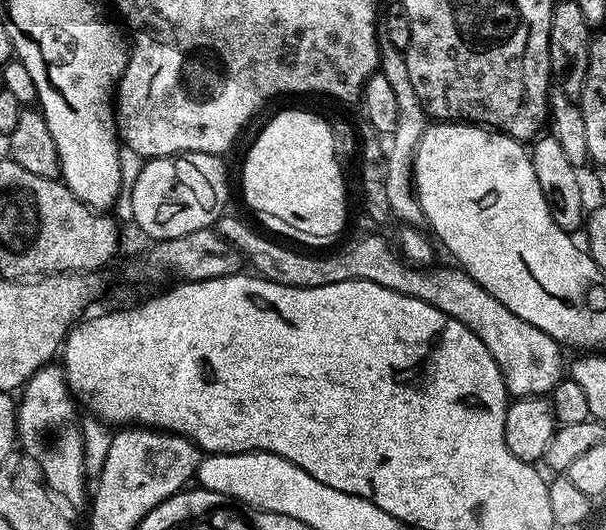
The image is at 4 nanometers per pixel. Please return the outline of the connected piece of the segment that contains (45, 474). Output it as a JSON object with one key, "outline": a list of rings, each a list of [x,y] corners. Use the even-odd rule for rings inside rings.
{"outline":[[[52,362],[25,381],[16,406],[16,439],[19,451],[24,451],[40,467],[39,479],[65,505],[80,504],[83,500],[85,503],[86,500],[84,436],[76,425],[76,412],[78,413],[78,405],[68,388],[63,367]]]}

